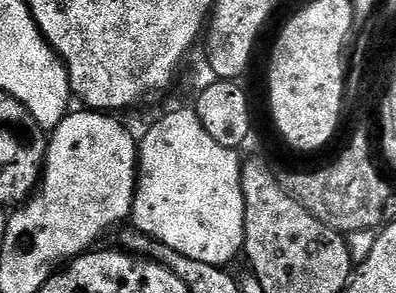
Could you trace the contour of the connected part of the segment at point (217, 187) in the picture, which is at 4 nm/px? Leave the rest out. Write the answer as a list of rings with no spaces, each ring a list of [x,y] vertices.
[[[189,107],[176,109],[166,114],[160,121],[156,122],[144,135],[138,143],[137,150],[137,181],[135,191],[135,201],[132,202],[132,213],[130,216],[133,228],[137,231],[146,233],[151,239],[159,243],[170,246],[175,252],[182,253],[184,257],[193,258],[194,261],[205,262],[206,265],[215,267],[224,267],[228,265],[232,257],[241,254],[244,248],[245,239],[245,198],[242,197],[241,191],[241,169],[243,160],[240,153],[235,148],[222,146],[218,141],[210,137],[202,129],[201,119],[197,117],[195,108]]]

